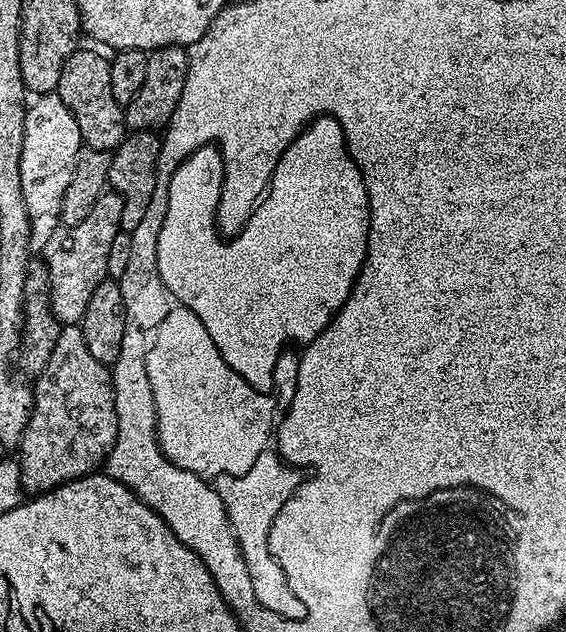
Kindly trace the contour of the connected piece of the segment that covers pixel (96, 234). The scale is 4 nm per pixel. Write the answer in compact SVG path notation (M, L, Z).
M106 190L98 198L94 210L78 222L78 226L56 226L44 244L42 259L50 274L52 287L52 313L60 319L61 325L76 326L90 306L94 290L108 276L106 257L110 255L110 245L122 230L122 198L117 192Z

